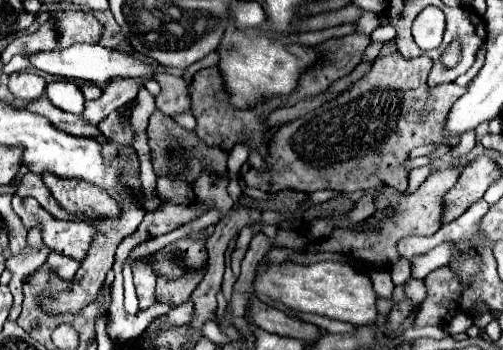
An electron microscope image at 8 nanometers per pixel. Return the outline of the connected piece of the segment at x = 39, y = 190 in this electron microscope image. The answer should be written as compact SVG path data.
M26 173L24 177L22 177L22 183L20 183L20 187L18 187L18 191L16 191L18 195L22 195L22 197L34 197L52 217L56 217L56 219L74 219L72 215L68 215L64 209L60 209L60 205L56 203L56 199L48 193L48 187L44 185L44 181L42 181L42 177L40 175L34 175L34 173Z

